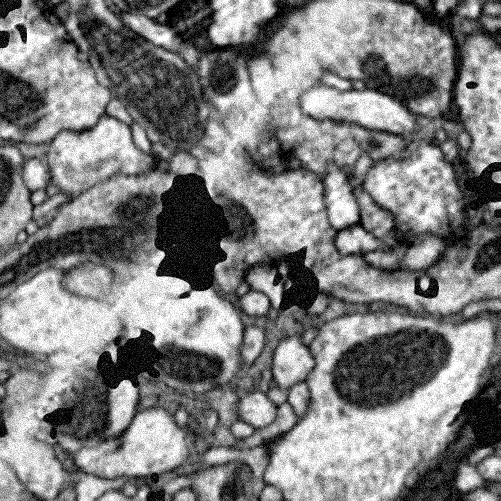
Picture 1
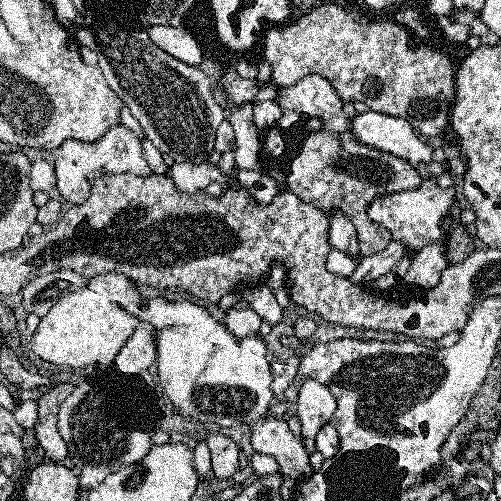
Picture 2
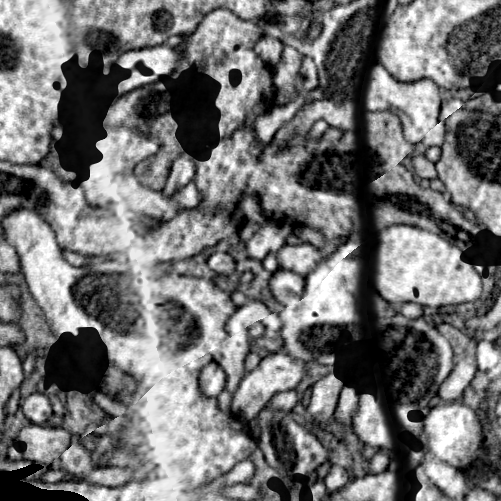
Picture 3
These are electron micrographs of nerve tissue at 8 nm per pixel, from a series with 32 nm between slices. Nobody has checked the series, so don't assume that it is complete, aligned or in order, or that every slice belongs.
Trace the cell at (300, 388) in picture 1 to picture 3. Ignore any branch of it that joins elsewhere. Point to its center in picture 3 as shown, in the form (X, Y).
(210, 383)

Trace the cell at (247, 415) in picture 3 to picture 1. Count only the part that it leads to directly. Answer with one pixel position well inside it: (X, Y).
(257, 410)

